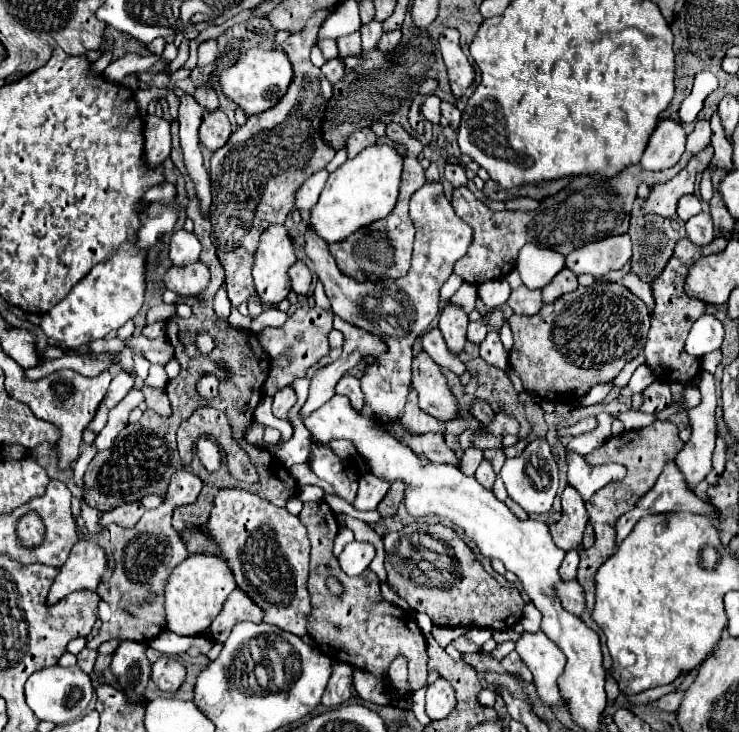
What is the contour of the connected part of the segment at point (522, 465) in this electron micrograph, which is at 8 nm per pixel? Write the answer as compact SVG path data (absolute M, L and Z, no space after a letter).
M536 437L528 447L522 451L522 455L506 459L504 467L500 469L500 477L506 485L506 491L510 499L514 499L520 507L524 507L528 513L548 513L552 507L552 501L558 491L558 465L550 453L550 445L544 437Z

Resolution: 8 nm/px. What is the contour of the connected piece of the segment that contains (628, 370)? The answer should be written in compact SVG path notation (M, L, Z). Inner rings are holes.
M640 353L640 357L636 357L636 361L630 361L630 363L626 363L626 367L618 373L618 377L612 381L612 385L616 387L616 389L622 389L622 387L626 387L628 385L628 379L632 377L632 373L634 373L634 369L638 367L638 365L642 365L644 363L644 355Z

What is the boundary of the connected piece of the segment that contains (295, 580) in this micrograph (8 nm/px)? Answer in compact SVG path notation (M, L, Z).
M234 487L216 493L206 529L220 543L222 557L228 561L238 587L264 609L264 621L304 637L312 611L306 591L310 541L298 517L250 491Z

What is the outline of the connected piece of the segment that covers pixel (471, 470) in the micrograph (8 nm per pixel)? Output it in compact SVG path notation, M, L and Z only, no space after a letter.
M476 447L466 449L466 451L462 453L462 467L460 467L460 469L462 469L466 475L474 475L482 459L484 459L484 455L482 455L480 449L476 449Z

